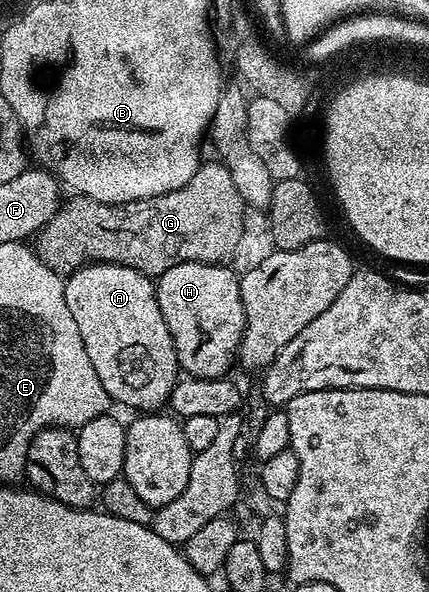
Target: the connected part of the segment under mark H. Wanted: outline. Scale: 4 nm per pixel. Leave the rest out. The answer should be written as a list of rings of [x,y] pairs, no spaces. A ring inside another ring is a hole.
[[[190,262],[177,264],[177,268],[169,268],[169,272],[158,275],[155,282],[157,304],[161,308],[161,316],[165,316],[165,324],[169,328],[169,336],[173,336],[173,344],[177,352],[179,369],[184,375],[192,378],[221,378],[236,361],[239,352],[239,341],[245,328],[245,308],[241,304],[240,275],[227,264],[213,262]]]

